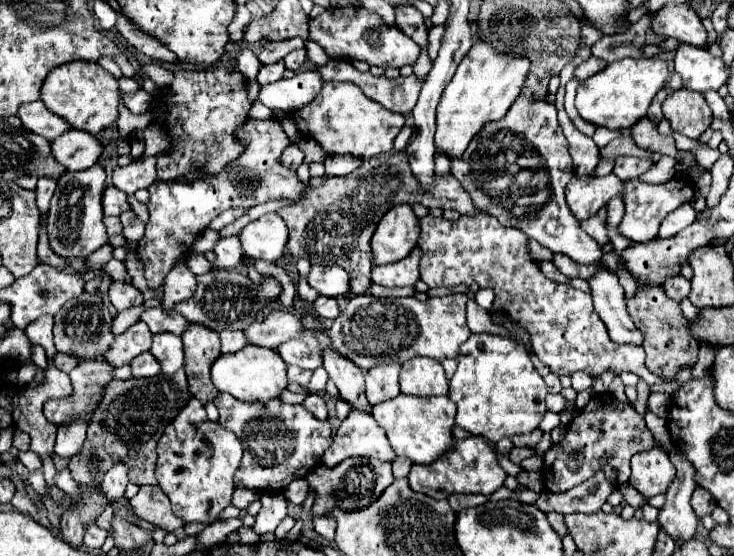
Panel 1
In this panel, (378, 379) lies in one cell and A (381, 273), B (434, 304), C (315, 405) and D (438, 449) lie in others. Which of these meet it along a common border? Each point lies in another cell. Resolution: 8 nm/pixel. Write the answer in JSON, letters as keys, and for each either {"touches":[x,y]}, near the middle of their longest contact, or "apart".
{"A":"apart","B":{"touches":[382,363]},"C":"apart","D":{"touches":[386,399]}}

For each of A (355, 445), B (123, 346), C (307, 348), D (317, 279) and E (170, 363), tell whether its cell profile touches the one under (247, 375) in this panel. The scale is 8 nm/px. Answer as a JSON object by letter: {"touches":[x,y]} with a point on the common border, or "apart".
{"A":"apart","B":"apart","C":{"touches":[281,357]},"D":"apart","E":"apart"}

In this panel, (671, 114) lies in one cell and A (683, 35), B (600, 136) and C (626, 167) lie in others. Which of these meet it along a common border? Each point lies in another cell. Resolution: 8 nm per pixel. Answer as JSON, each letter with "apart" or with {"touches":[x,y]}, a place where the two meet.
{"A":"apart","B":"apart","C":"apart"}

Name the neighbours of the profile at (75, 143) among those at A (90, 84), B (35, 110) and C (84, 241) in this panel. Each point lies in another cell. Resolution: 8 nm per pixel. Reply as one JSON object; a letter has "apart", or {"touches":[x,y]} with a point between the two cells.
{"A":{"touches":[85,131]},"B":{"touches":[60,135]},"C":{"touches":[82,169]}}

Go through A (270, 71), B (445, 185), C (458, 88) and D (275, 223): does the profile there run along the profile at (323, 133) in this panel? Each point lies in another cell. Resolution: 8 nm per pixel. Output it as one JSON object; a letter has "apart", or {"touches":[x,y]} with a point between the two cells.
{"A":"apart","B":{"touches":[377,154]},"C":"apart","D":"apart"}

